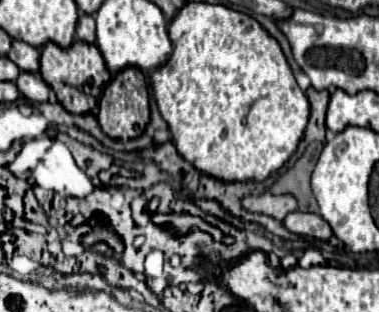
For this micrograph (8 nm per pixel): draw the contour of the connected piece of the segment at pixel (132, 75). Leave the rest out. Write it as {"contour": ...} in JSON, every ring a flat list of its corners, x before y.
{"contour":[[127,67,113,77,113,81,105,87,105,91,99,99,97,119,103,127,103,131,113,139,127,141,127,139,143,135,145,125,149,123,149,89,147,89,145,73,141,69]]}

